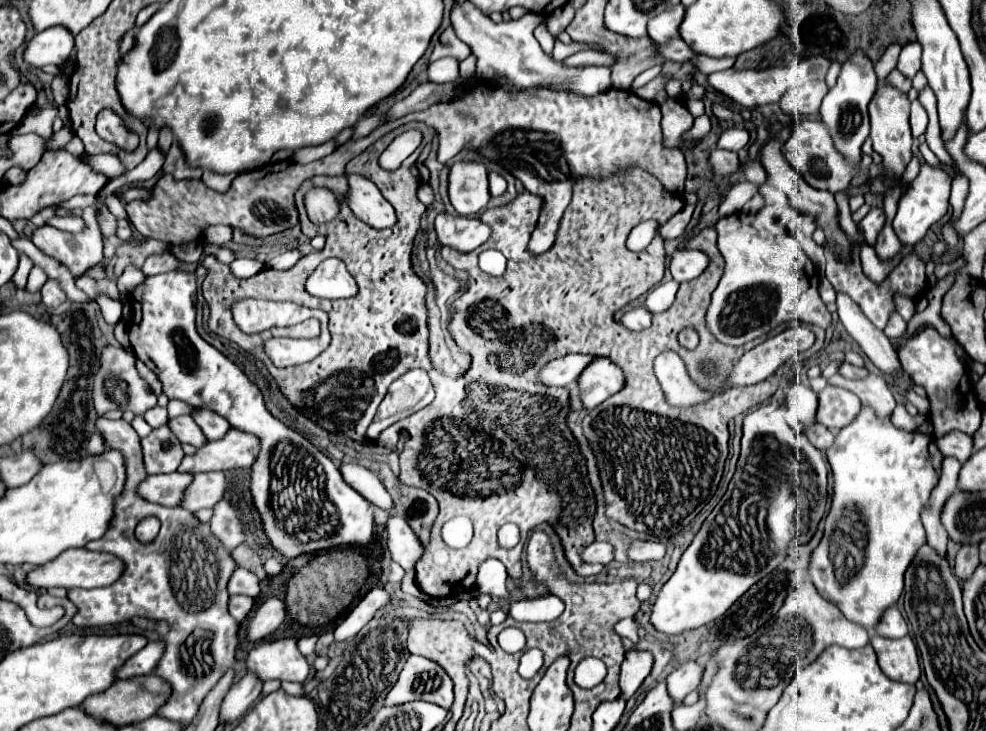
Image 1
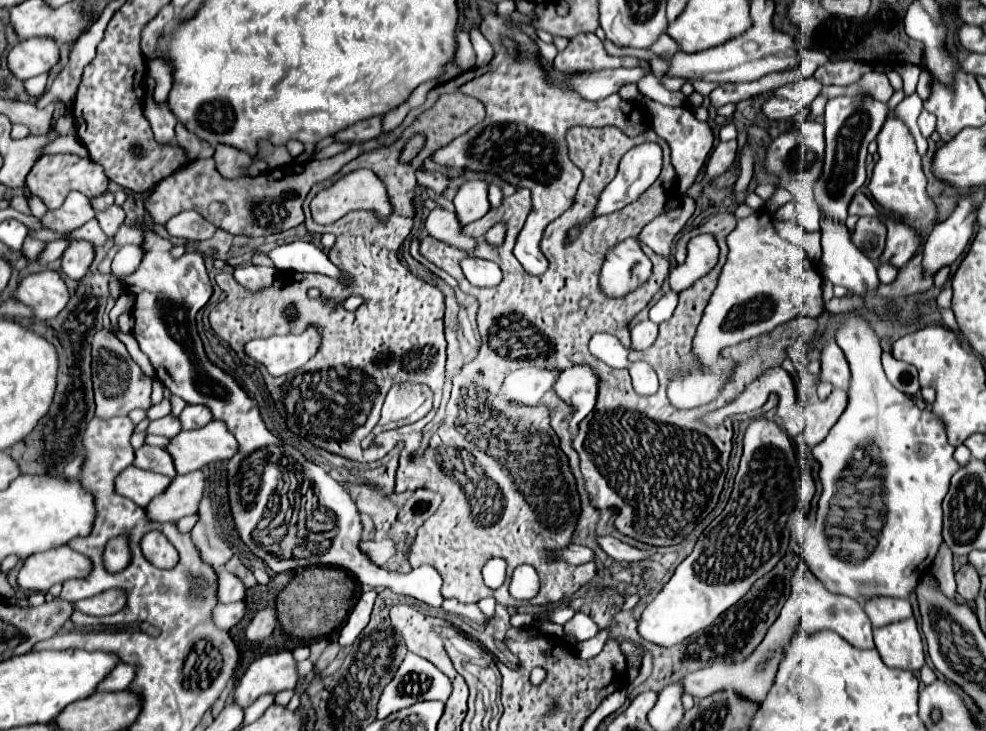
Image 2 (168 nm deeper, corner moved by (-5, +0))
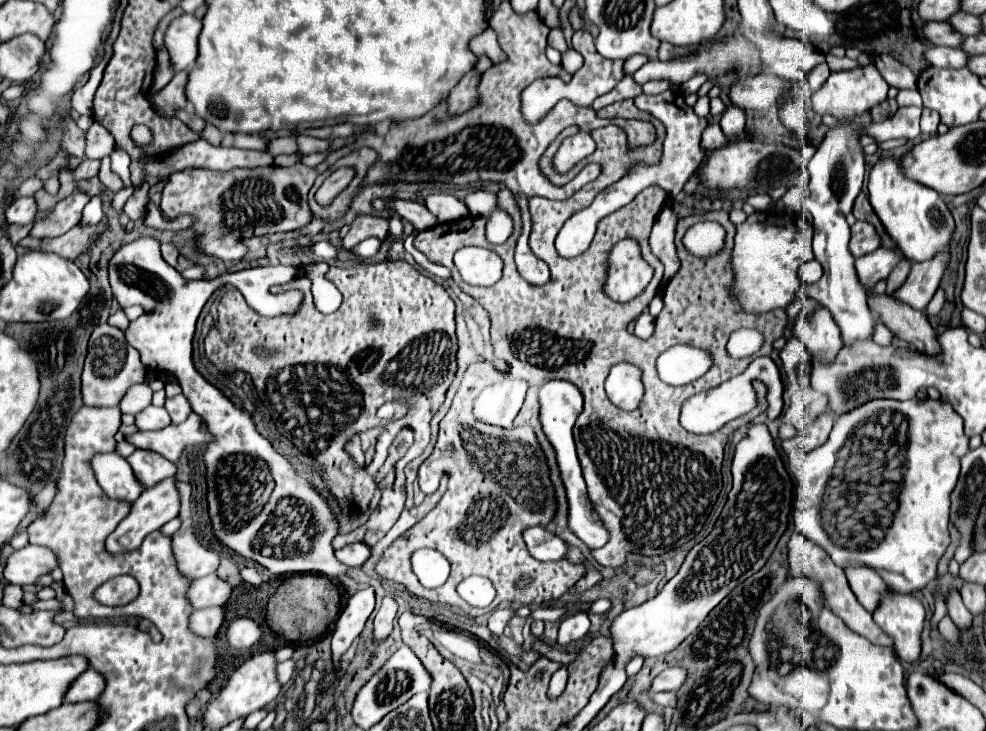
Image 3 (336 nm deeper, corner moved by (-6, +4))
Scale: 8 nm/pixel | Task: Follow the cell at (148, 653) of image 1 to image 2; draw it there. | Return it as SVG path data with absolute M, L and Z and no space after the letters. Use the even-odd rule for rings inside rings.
M120 662L118 668L114 668L114 672L110 672L108 680L102 684L102 690L108 692L116 692L116 690L126 690L130 686L130 682L134 680L136 668L132 664L124 664Z

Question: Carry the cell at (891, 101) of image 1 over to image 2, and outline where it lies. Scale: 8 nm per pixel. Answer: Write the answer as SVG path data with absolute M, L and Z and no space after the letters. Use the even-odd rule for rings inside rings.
M890 110L890 114L888 114L888 118L886 118L882 130L880 130L880 134L876 136L876 142L878 142L880 160L876 162L872 180L868 184L870 194L886 210L904 216L906 224L918 228L918 232L922 236L928 236L932 232L932 228L934 228L936 206L930 200L930 196L926 194L926 176L922 172L922 160L920 160L920 154L916 152L916 144L914 144L912 132Z

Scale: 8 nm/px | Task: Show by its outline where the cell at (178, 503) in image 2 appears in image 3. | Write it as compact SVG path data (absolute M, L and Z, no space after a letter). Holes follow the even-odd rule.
M167 478L167 480L159 482L159 484L155 484L153 488L147 488L135 502L131 502L129 514L109 534L109 538L107 538L107 550L111 554L137 550L147 534L159 530L163 524L167 524L169 520L173 520L177 514L179 514L179 492L175 488L175 478Z

